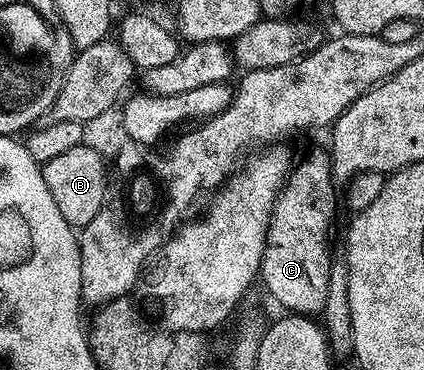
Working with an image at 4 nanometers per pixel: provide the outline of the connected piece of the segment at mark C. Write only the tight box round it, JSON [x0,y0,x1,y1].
[260,148,339,315]

